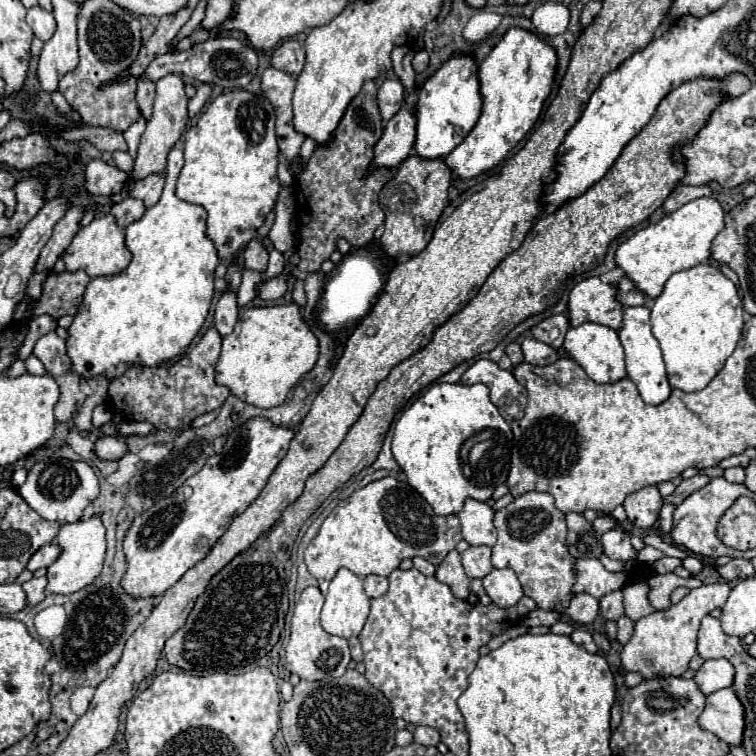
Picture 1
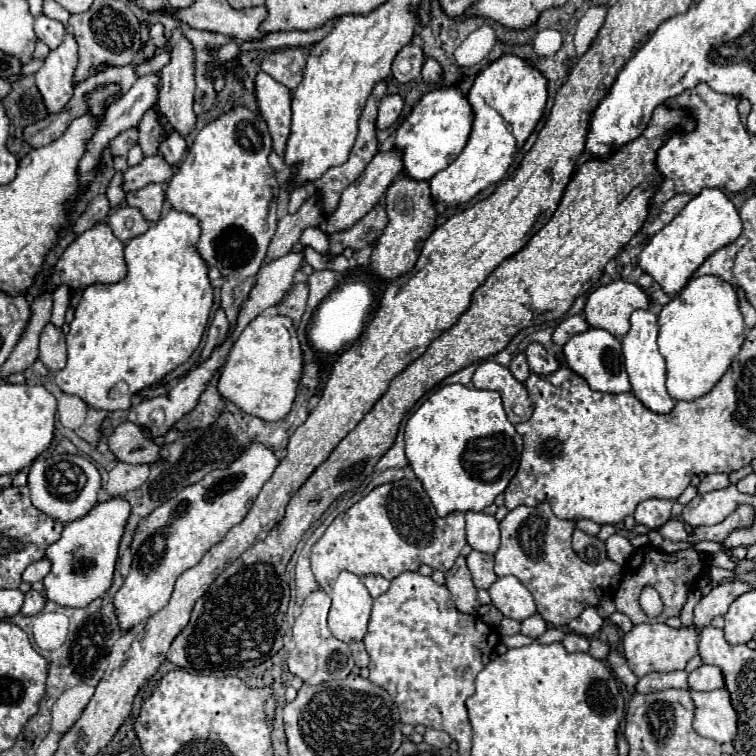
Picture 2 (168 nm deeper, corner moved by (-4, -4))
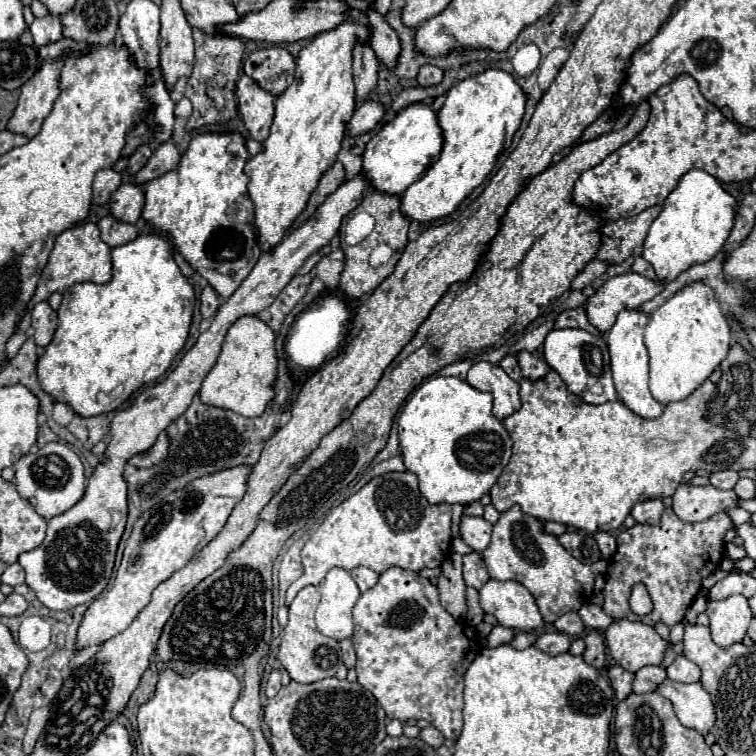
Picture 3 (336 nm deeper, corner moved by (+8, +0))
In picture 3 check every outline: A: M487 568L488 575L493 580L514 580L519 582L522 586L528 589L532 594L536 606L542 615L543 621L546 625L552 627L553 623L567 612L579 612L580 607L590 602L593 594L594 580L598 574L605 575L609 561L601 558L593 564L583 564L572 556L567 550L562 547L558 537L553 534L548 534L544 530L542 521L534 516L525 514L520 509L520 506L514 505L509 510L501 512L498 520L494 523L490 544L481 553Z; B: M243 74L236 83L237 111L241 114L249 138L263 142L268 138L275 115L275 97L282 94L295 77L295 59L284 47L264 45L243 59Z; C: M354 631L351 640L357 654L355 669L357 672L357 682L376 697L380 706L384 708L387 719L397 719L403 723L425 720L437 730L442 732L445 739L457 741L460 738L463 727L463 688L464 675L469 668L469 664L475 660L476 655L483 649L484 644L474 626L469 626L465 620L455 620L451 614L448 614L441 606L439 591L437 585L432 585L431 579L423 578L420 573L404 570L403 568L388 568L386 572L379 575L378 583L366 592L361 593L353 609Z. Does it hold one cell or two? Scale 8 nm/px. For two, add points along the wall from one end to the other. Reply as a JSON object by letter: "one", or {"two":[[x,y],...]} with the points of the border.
{"A":"one","B":{"two":[[243,73],[245,72],[249,75],[274,97]]},"C":"one"}

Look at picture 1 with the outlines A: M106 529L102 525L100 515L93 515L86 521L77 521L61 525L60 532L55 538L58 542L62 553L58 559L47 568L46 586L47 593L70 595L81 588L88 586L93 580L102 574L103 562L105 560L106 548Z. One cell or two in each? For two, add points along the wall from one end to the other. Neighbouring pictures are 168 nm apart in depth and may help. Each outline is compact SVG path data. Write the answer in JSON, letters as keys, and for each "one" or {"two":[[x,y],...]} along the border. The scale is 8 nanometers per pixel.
{"A":"one"}

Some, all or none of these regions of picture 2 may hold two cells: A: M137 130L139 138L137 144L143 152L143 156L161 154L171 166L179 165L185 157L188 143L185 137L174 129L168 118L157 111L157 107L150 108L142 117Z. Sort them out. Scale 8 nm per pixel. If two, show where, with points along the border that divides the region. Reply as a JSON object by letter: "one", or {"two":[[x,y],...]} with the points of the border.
{"A":{"two":[[157,111],[156,122],[162,132],[158,145],[159,152]]}}

